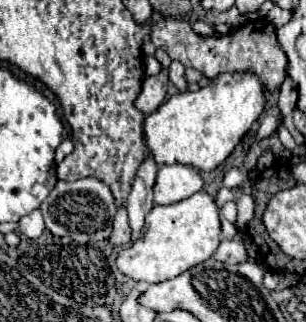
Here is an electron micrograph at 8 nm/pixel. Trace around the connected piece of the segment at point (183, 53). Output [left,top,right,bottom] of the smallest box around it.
[151,19,287,95]

